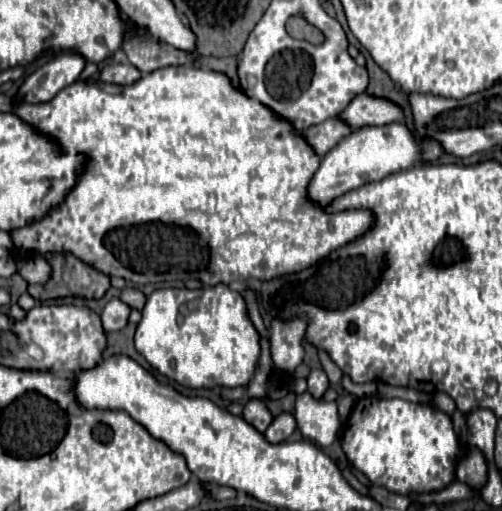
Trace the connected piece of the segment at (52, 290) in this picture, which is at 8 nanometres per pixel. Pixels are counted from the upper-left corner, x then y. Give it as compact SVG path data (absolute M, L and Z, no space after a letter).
M48 254L54 274L48 284L30 284L28 294L38 302L76 296L84 300L100 300L110 288L110 278L80 262L72 254Z

